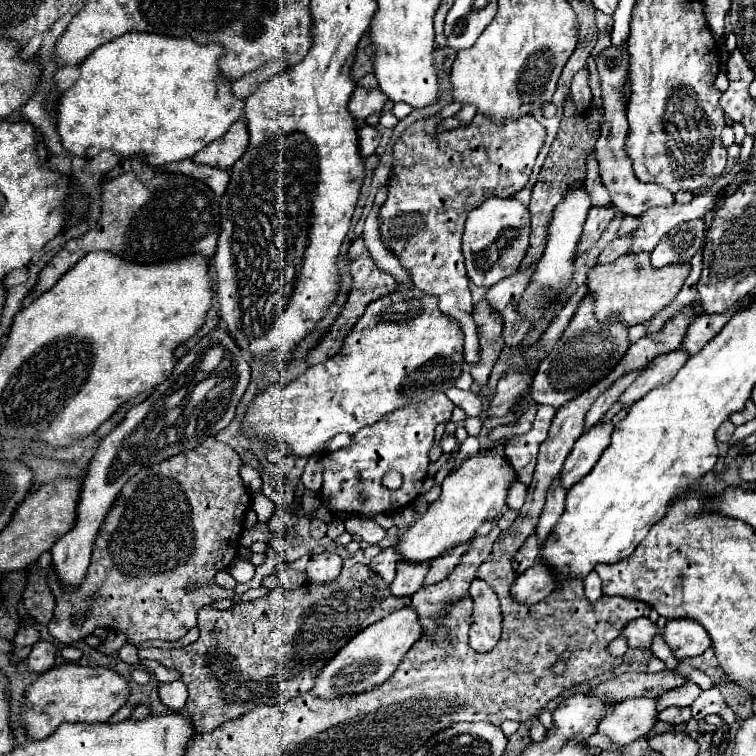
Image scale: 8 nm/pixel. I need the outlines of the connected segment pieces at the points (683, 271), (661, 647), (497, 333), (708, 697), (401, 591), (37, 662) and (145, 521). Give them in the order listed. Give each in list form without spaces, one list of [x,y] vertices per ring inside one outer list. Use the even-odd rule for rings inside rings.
[[[626,254],[620,256],[616,262],[606,266],[594,266],[588,272],[588,290],[594,296],[594,310],[598,320],[620,320],[628,322],[630,326],[648,322],[652,316],[656,316],[664,306],[670,306],[680,292],[680,286],[684,286],[684,278],[688,276],[688,262],[686,264],[672,264],[654,268],[650,264],[650,254]]]
[[[658,630],[658,634],[656,634],[656,636],[654,637],[650,649],[656,657],[658,657],[665,663],[668,670],[674,670],[679,664],[678,660],[676,660],[673,656],[670,648],[665,643],[660,630]]]
[[[484,298],[474,306],[474,322],[480,336],[480,362],[470,368],[470,374],[476,384],[484,386],[490,378],[494,362],[504,348],[504,338],[500,328],[500,316],[488,306],[488,302],[484,302]]]
[[[710,688],[710,690],[704,690],[692,704],[692,718],[694,720],[702,720],[706,718],[708,714],[718,714],[726,724],[734,724],[736,722],[736,716],[734,712],[726,706],[726,700],[724,696],[720,694],[718,688]]]
[[[398,562],[396,578],[390,584],[392,594],[394,596],[410,596],[416,590],[420,590],[424,584],[424,574],[428,574],[428,566],[430,566],[430,562],[426,562],[424,566],[408,566],[406,562]]]
[[[40,640],[34,644],[30,656],[28,656],[28,668],[36,672],[46,672],[56,664],[56,648],[52,642]]]
[[[208,438],[208,442],[200,444],[198,448],[180,452],[166,462],[144,468],[132,476],[104,518],[104,526],[94,542],[90,568],[82,586],[68,594],[58,586],[54,572],[50,570],[48,582],[56,596],[54,618],[48,624],[50,634],[64,644],[74,644],[92,634],[96,628],[118,630],[126,634],[126,640],[134,646],[154,638],[180,640],[190,628],[196,626],[198,610],[202,606],[224,598],[234,600],[234,590],[224,590],[212,580],[216,572],[226,570],[238,556],[240,534],[244,528],[242,520],[252,502],[252,496],[238,474],[240,466],[242,460],[234,448],[218,442],[216,438]],[[190,582],[198,584],[192,594],[186,592]]]

